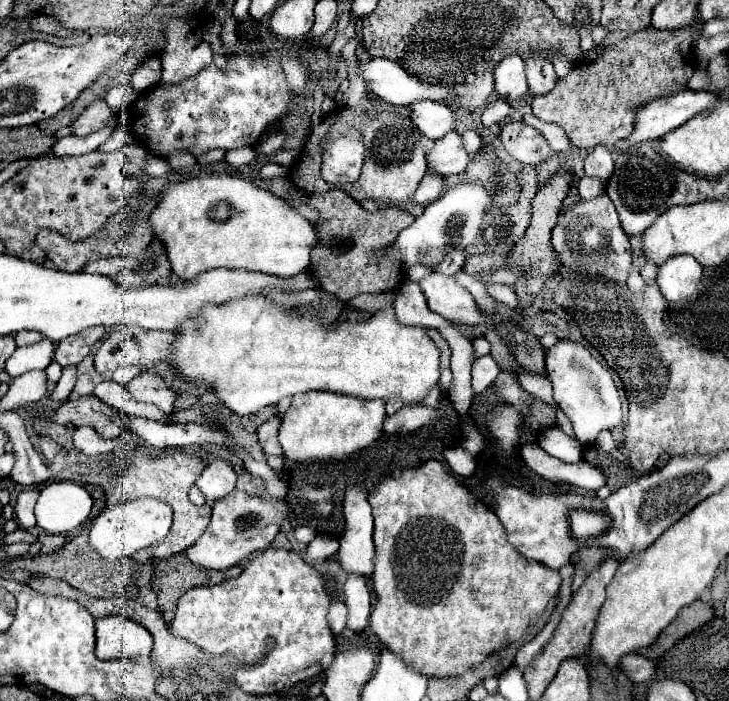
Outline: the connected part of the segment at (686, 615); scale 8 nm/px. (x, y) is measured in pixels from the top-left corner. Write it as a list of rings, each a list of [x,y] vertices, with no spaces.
[[[693,601],[689,607],[685,607],[679,613],[679,617],[667,629],[663,629],[663,633],[657,637],[657,641],[653,645],[641,649],[639,653],[645,655],[645,657],[649,657],[649,659],[657,659],[669,647],[673,647],[681,637],[685,637],[687,633],[699,629],[701,625],[705,625],[711,619],[713,619],[713,607],[711,607],[711,603]]]

